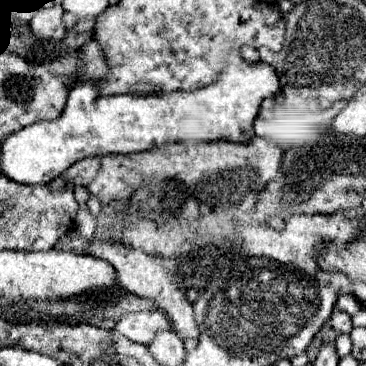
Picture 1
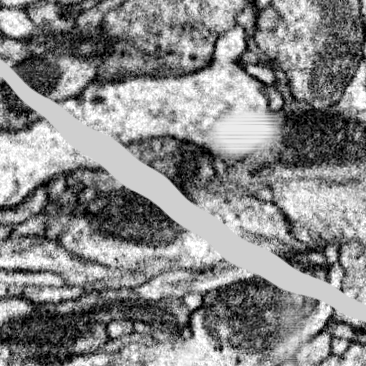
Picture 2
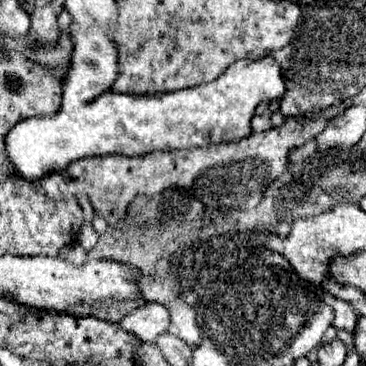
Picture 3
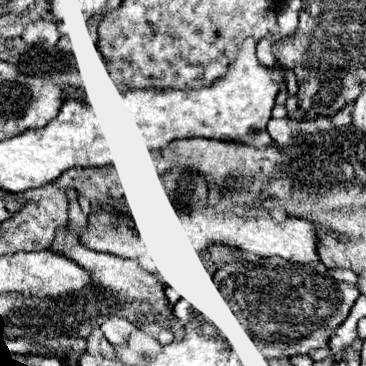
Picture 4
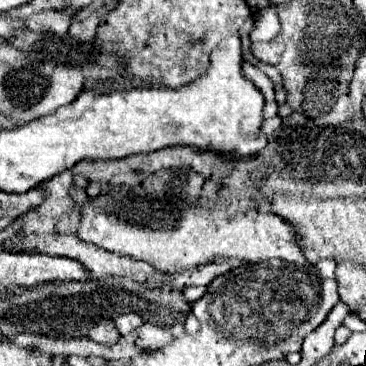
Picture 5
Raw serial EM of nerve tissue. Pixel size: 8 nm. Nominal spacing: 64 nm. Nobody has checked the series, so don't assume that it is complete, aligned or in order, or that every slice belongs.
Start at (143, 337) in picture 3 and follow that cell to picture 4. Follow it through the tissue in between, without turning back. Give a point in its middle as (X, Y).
(116, 331)

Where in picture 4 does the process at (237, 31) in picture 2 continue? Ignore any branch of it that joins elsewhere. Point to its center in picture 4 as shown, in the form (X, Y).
(236, 108)

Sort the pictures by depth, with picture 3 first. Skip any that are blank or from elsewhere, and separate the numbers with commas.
3, 1, 4, 5, 2

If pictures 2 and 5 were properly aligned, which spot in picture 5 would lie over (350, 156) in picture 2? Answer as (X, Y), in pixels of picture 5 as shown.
(343, 167)

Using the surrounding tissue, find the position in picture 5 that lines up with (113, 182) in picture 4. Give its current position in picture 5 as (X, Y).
(128, 173)

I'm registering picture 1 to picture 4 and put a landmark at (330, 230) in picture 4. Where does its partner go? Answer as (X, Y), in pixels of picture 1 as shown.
(321, 223)

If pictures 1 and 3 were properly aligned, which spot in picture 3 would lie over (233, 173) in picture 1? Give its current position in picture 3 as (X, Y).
(236, 169)

